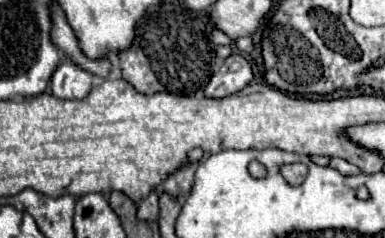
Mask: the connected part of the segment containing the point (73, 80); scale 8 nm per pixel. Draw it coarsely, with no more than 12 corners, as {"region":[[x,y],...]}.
{"region":[[72,62],[52,74],[58,98],[86,98],[92,76]]}

